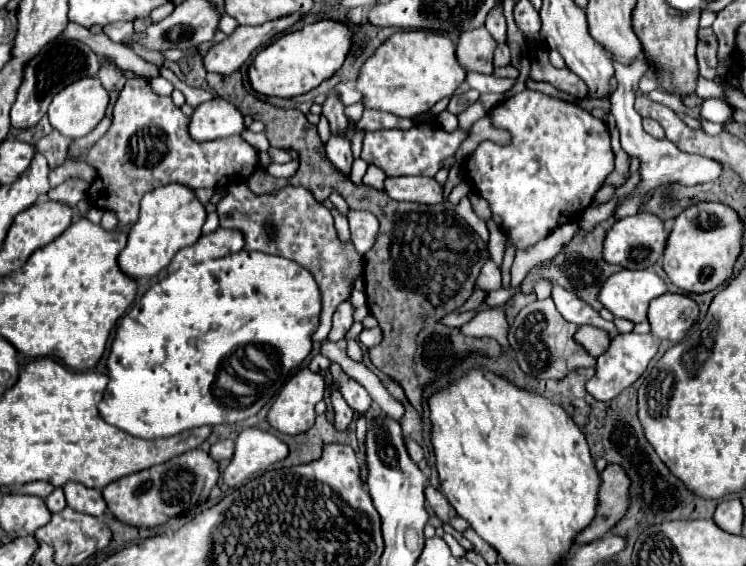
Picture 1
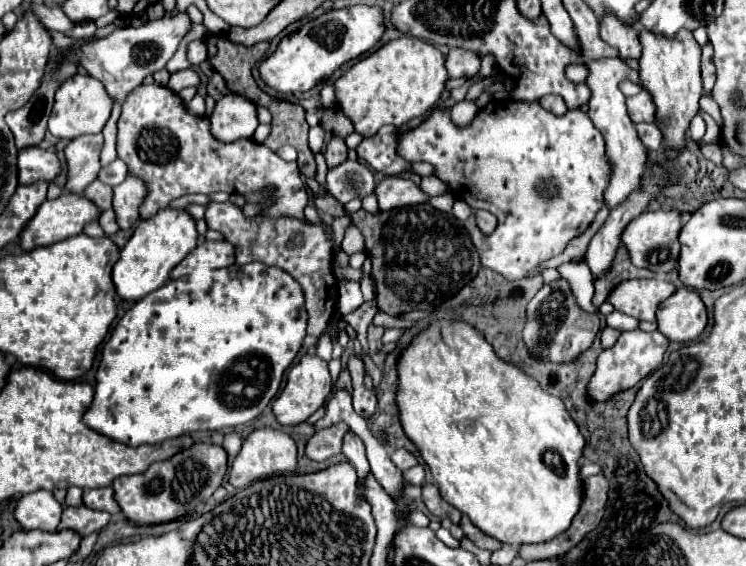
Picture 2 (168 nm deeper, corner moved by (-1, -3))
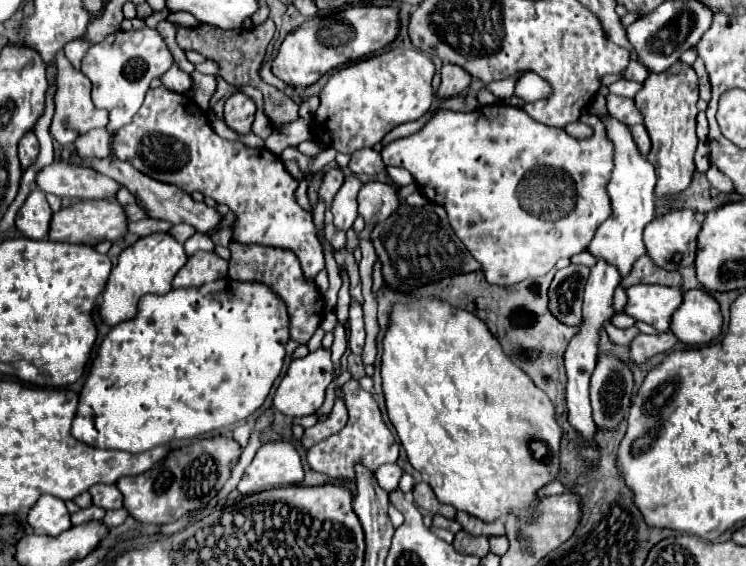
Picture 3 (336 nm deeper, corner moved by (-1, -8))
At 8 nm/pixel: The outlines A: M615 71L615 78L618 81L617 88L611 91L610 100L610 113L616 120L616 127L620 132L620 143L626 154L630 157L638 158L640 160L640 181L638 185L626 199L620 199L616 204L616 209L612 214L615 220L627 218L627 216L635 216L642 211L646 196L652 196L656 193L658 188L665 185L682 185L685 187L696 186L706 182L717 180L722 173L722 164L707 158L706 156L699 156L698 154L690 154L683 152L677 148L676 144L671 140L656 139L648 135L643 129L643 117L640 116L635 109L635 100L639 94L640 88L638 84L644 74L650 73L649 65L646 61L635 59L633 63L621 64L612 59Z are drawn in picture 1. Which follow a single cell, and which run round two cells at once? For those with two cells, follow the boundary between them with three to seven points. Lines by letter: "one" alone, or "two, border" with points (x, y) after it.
A: one

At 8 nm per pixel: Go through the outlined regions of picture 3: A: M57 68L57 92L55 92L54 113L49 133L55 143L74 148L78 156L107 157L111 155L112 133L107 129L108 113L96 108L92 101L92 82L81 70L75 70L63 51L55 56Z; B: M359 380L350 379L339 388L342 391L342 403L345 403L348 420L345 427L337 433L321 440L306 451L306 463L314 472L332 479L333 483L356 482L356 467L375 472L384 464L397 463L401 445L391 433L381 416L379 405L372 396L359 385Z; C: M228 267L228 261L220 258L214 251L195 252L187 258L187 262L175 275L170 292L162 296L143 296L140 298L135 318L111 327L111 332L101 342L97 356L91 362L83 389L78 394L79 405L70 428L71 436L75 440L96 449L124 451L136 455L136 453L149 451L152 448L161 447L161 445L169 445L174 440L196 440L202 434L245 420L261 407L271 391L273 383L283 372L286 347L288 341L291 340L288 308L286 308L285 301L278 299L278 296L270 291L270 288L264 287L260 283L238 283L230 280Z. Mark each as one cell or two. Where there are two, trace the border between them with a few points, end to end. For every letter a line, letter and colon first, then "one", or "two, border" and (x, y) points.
A: two, border (105, 127), (96, 127), (87, 131), (73, 143), (73, 147)
B: one
C: two, border (227, 277), (221, 277), (200, 286), (172, 289)

